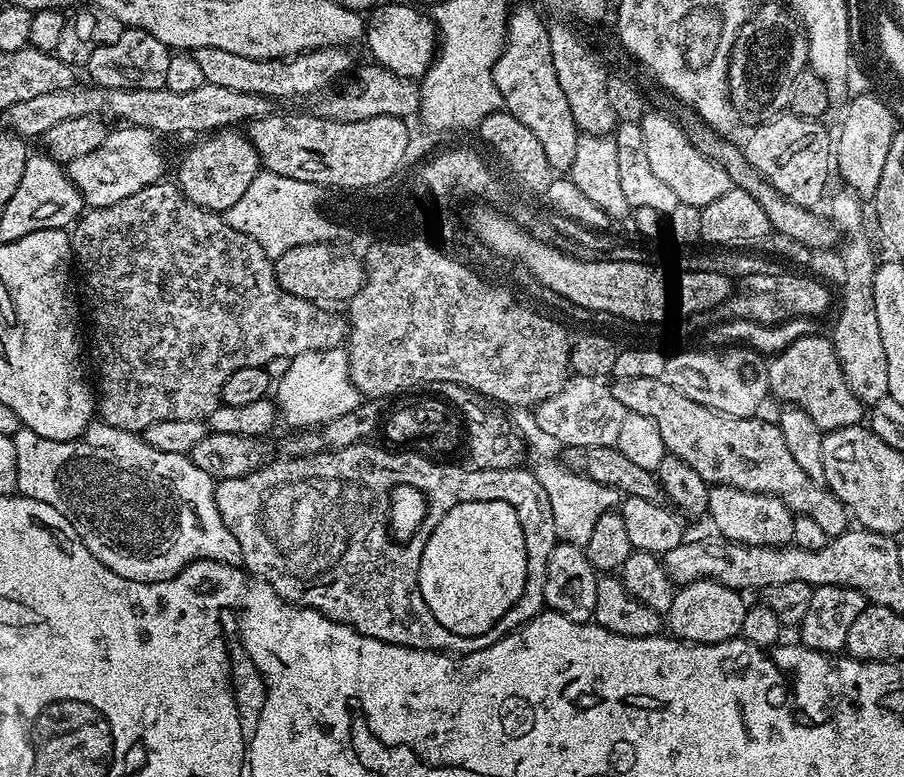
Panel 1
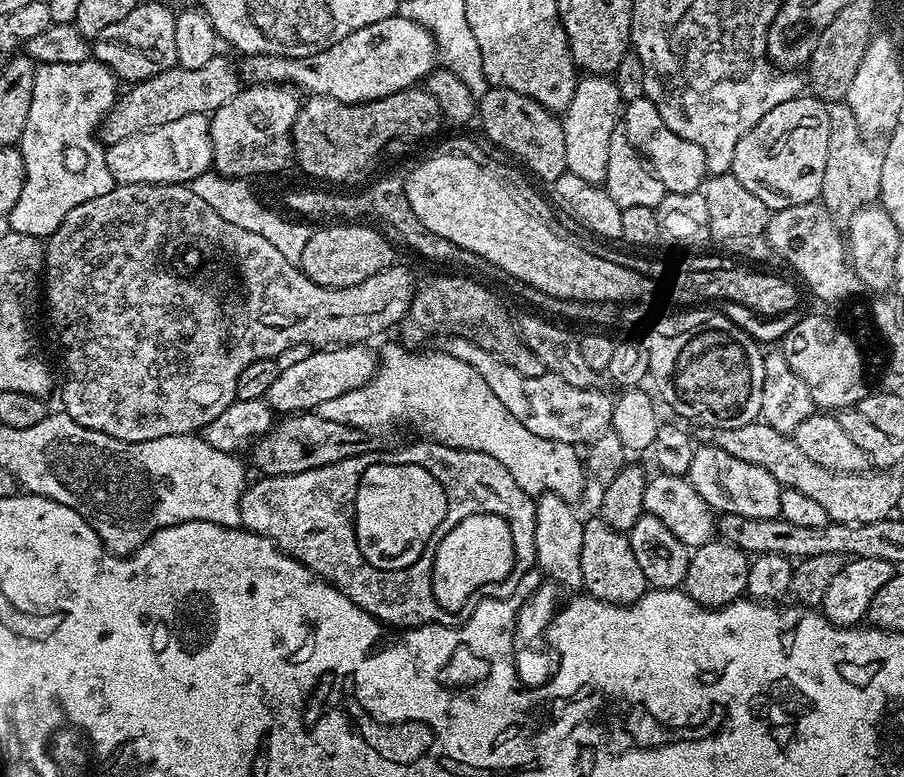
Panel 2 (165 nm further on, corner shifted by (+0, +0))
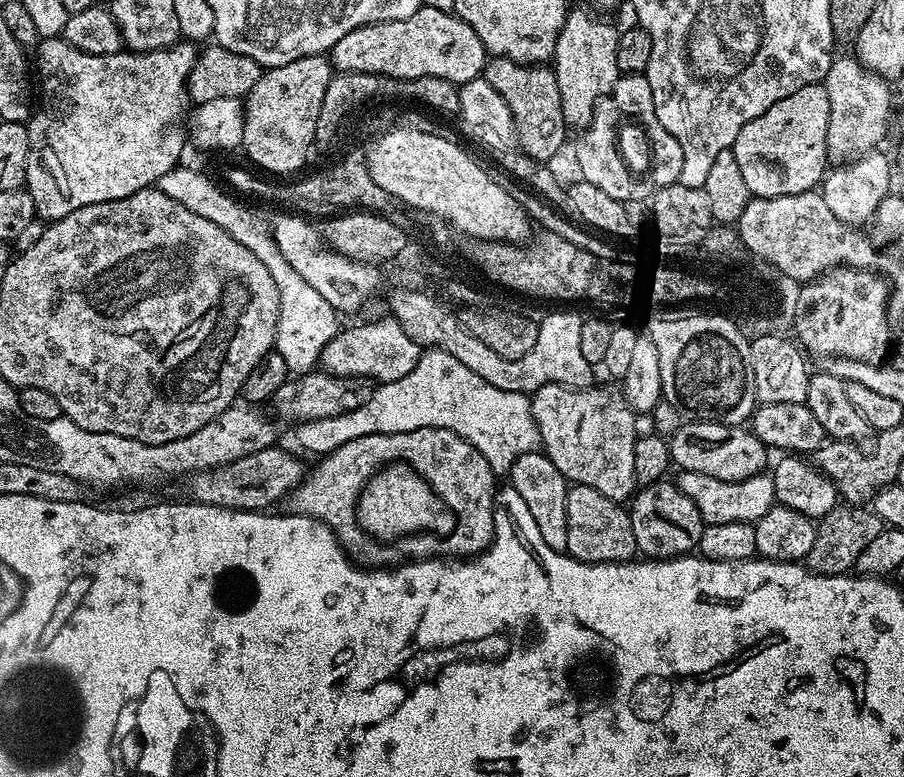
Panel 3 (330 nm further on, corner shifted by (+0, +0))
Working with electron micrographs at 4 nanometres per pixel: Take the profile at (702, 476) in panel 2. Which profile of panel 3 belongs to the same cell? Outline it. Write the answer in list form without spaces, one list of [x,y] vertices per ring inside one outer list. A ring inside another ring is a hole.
[[[692,420],[681,423],[670,438],[672,464],[677,469],[698,474],[710,474],[710,478],[722,478],[722,482],[742,482],[765,471],[764,463],[770,450],[747,427],[738,424],[719,424],[713,420]]]

